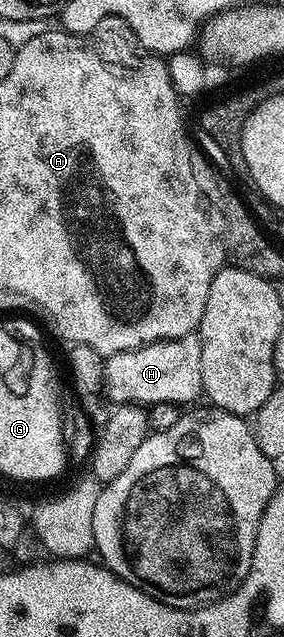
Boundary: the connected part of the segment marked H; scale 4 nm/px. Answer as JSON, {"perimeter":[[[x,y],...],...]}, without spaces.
{"perimeter":[[[195,333],[184,337],[175,337],[172,341],[155,341],[151,345],[142,345],[139,349],[130,349],[114,353],[104,360],[103,390],[105,397],[115,401],[111,403],[130,403],[140,407],[150,407],[157,403],[171,401],[180,407],[186,401],[195,401],[203,393],[201,379],[201,343]]]}

